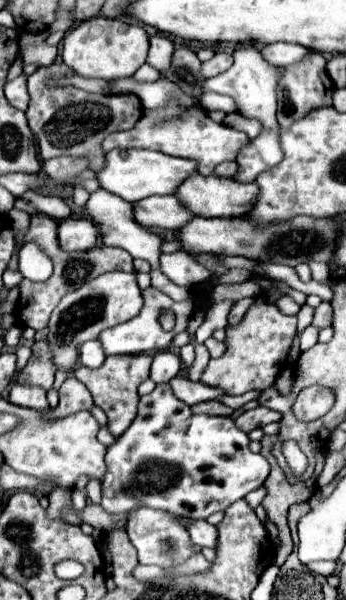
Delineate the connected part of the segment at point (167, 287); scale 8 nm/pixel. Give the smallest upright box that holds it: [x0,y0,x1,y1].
[84,188,192,302]

